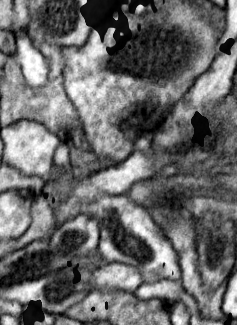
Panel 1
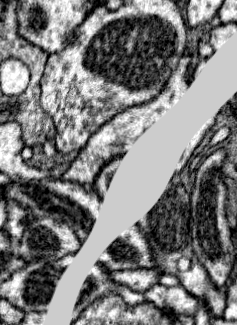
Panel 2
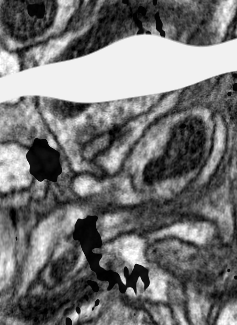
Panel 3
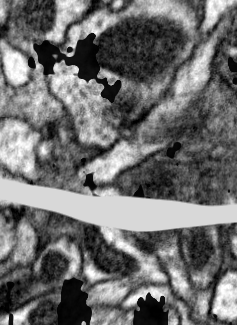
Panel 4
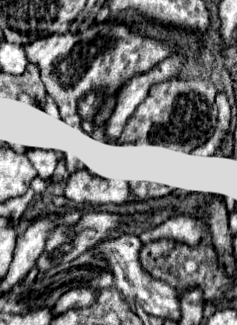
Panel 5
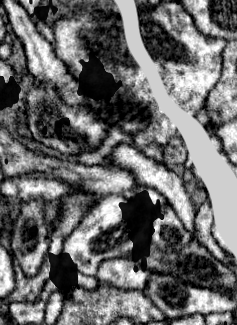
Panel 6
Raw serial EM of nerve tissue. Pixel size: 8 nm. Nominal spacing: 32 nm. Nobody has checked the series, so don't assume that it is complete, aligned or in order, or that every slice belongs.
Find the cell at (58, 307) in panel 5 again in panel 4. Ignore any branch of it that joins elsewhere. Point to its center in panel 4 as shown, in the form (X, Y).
(115, 291)

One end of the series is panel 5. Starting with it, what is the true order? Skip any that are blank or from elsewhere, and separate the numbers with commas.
5, 3, 6, 1, 4, 2

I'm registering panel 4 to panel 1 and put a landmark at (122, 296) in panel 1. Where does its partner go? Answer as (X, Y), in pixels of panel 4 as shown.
(108, 314)

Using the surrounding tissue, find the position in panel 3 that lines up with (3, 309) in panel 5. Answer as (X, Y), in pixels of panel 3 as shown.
(11, 324)

